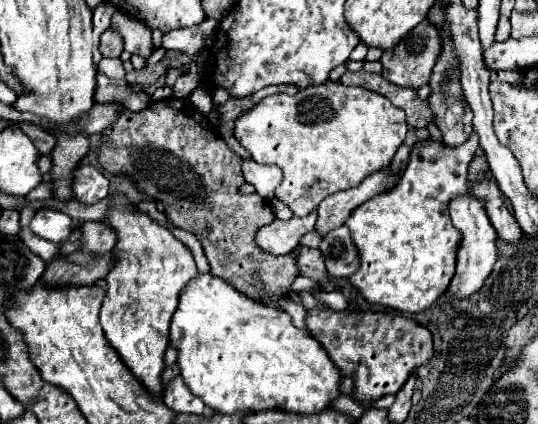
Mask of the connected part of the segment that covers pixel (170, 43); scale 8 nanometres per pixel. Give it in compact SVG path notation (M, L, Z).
M206 18L200 26L172 30L172 32L162 36L162 48L166 48L166 50L182 50L182 52L190 54L196 60L200 50L204 48L204 38L214 34L216 24L218 24L216 20Z

